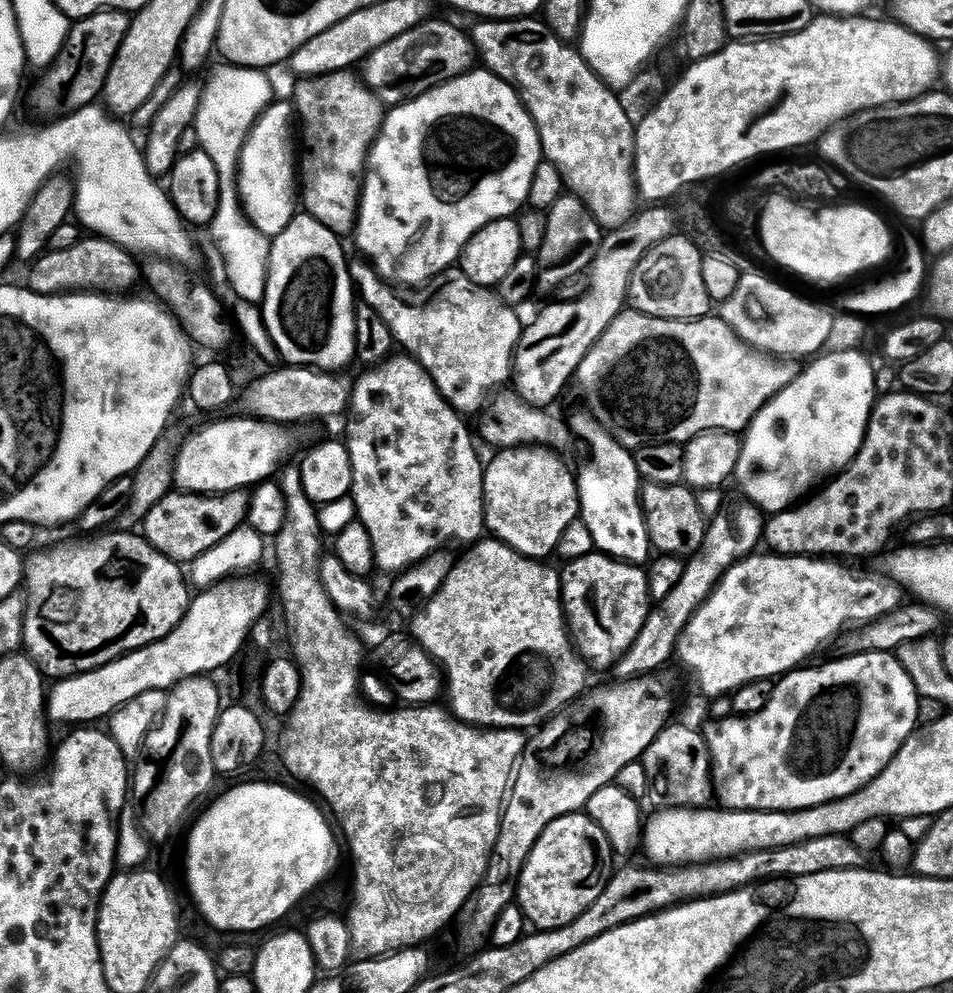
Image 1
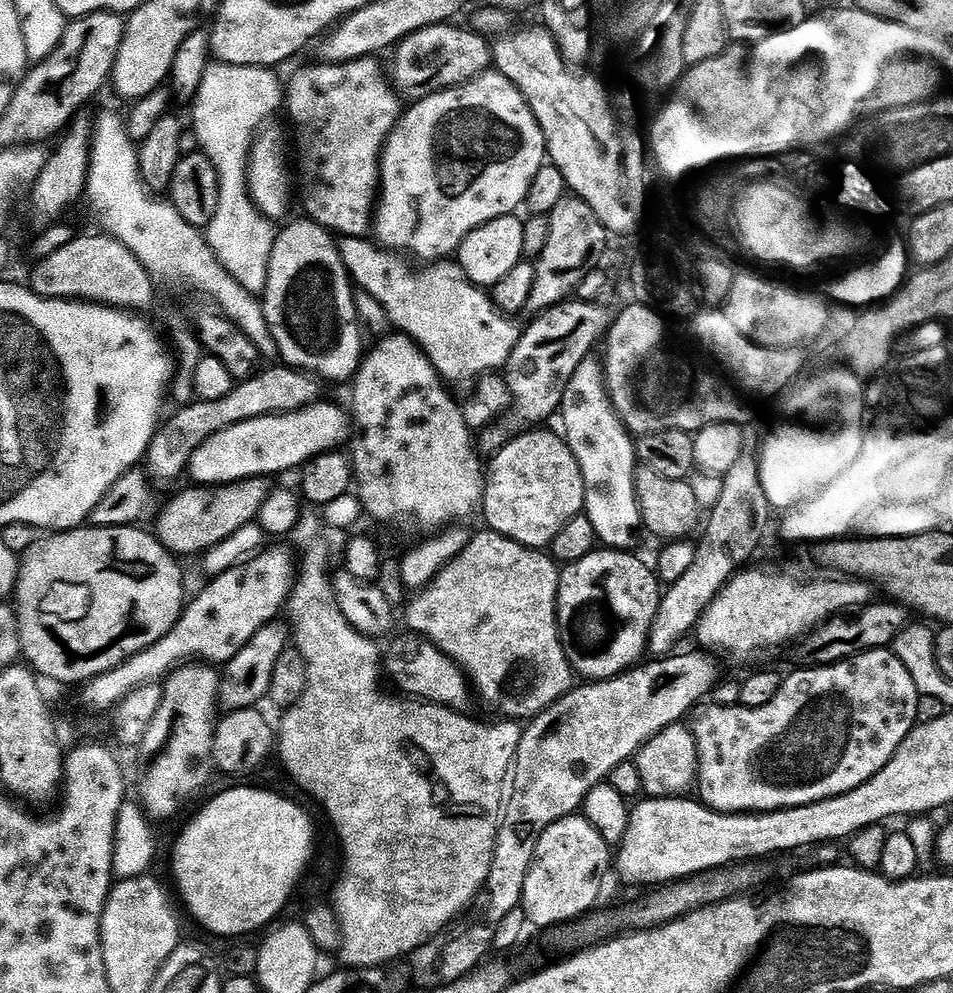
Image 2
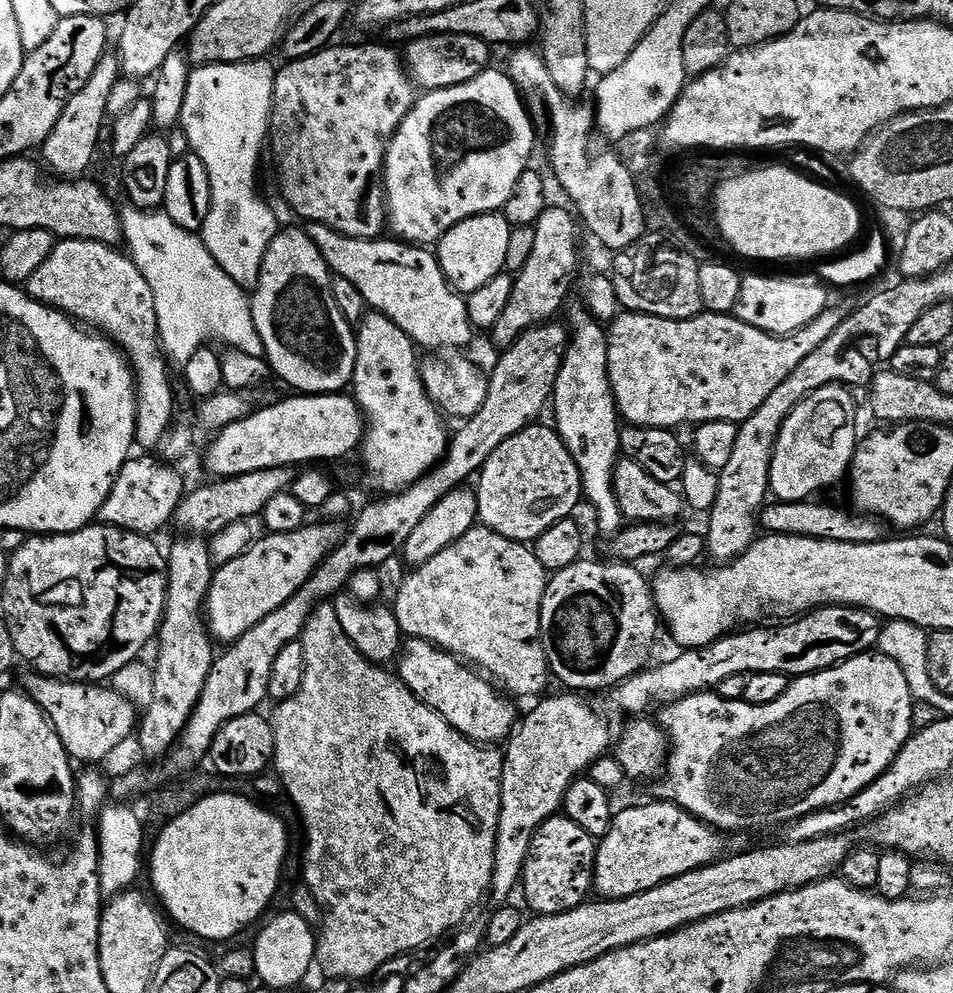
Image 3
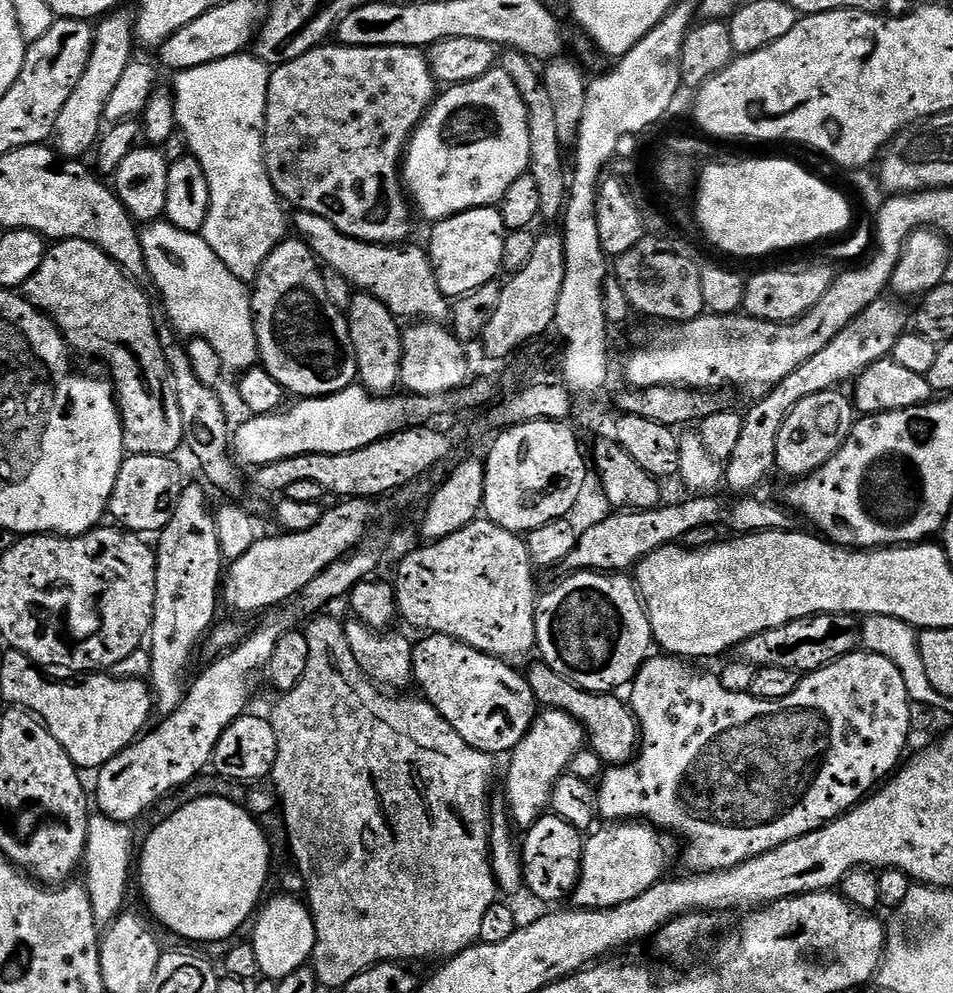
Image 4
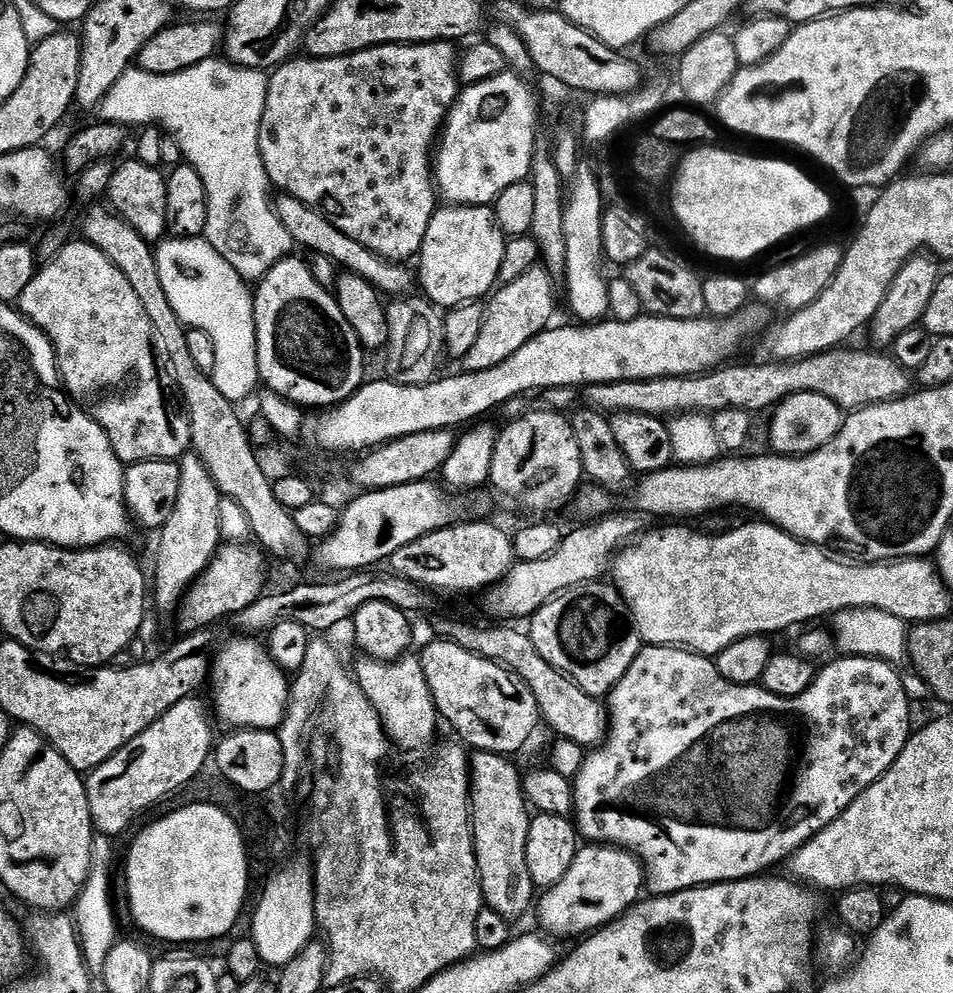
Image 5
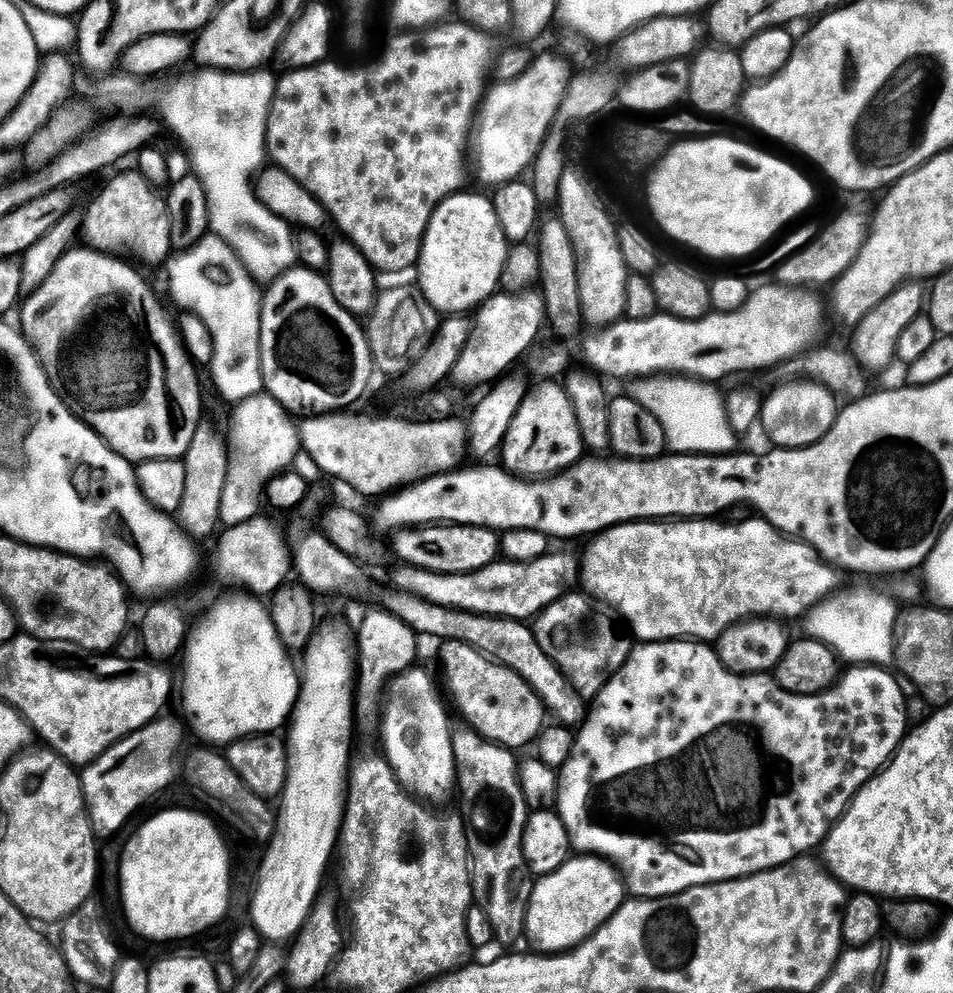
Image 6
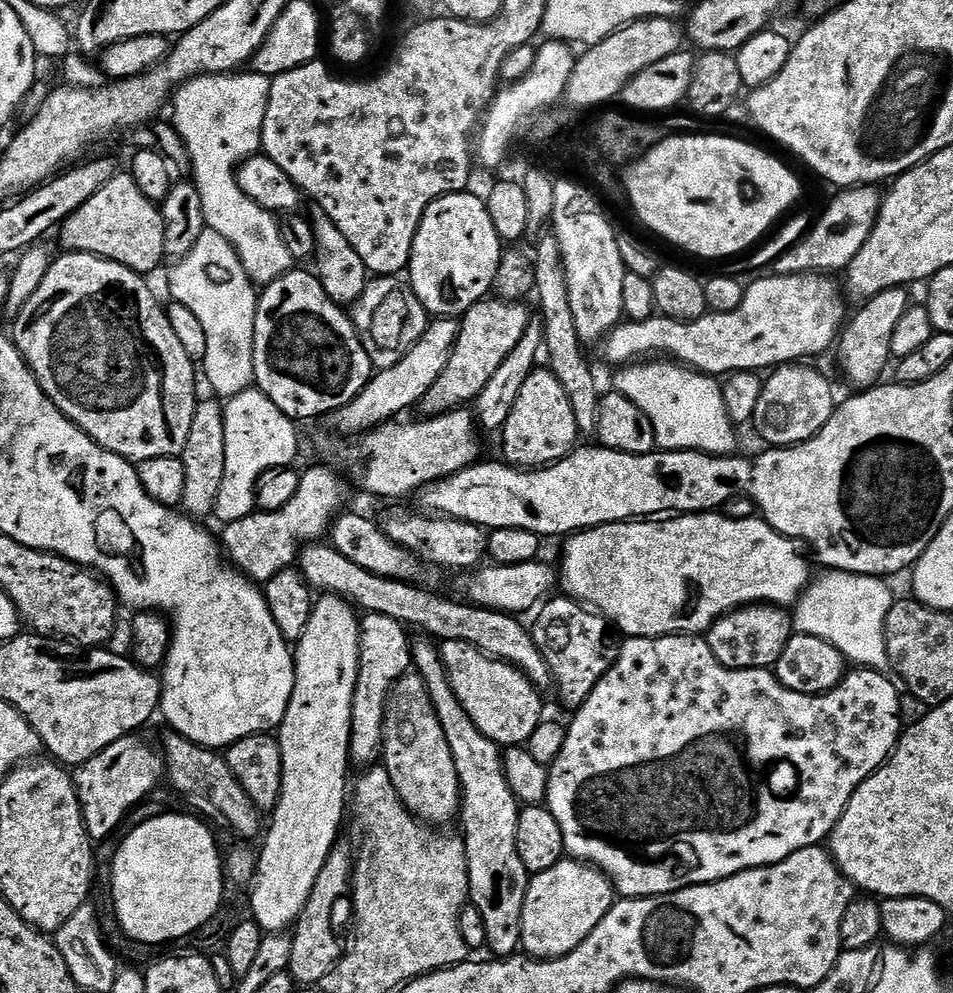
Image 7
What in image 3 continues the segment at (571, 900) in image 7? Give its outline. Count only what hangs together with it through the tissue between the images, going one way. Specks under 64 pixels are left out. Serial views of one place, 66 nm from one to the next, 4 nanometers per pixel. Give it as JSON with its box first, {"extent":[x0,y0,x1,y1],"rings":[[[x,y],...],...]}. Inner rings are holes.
{"extent":[594,802,725,898],"rings":[[[671,802],[659,803],[636,804],[613,815],[612,829],[599,841],[596,850],[594,892],[597,897],[630,898],[695,868],[714,864],[725,855],[725,837],[717,829],[703,824],[685,808]]]}

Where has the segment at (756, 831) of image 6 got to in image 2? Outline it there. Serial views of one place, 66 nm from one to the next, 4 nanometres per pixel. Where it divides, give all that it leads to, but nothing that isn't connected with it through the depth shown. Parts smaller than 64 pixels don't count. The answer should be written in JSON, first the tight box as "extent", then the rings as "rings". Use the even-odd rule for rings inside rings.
{"extent":[690,648,921,814],"rings":[[[876,648],[873,652],[863,652],[860,656],[852,656],[848,660],[841,660],[838,664],[825,664],[823,668],[802,668],[793,671],[793,676],[790,674],[784,676],[784,685],[782,690],[778,690],[778,694],[774,698],[774,702],[766,702],[766,706],[758,706],[757,708],[742,708],[742,707],[724,707],[722,705],[714,705],[709,703],[706,708],[699,709],[700,717],[696,720],[696,725],[691,725],[690,731],[696,738],[696,776],[694,779],[694,788],[700,791],[699,799],[707,804],[713,812],[734,812],[737,814],[755,814],[757,812],[777,812],[778,810],[786,810],[787,808],[797,808],[798,806],[806,806],[814,802],[822,802],[826,798],[834,798],[846,794],[850,790],[854,790],[858,786],[862,786],[862,782],[866,782],[870,778],[874,778],[874,774],[878,774],[878,770],[882,770],[882,766],[886,766],[886,762],[890,762],[890,758],[898,750],[900,743],[906,738],[906,734],[910,734],[910,730],[915,728],[916,715],[918,714],[918,702],[921,694],[914,686],[914,678],[910,678],[910,673],[906,671],[906,666],[902,666],[902,662],[898,662],[898,658],[888,648]]]}

